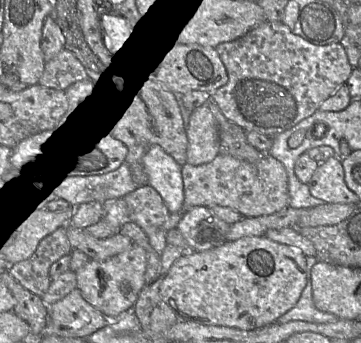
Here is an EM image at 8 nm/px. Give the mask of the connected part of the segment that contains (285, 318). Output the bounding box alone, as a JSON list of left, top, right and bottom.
[274,257,339,323]

